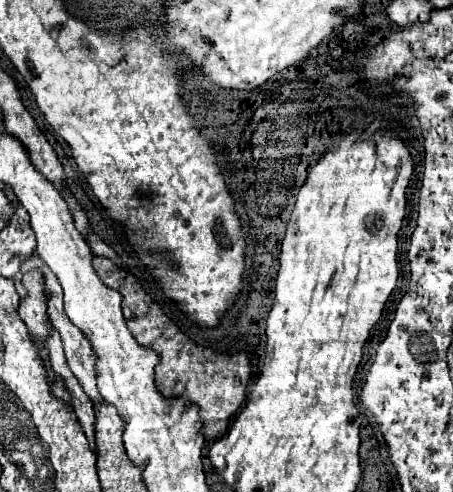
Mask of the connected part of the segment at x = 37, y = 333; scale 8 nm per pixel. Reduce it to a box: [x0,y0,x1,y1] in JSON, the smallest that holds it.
[18,272,50,344]

